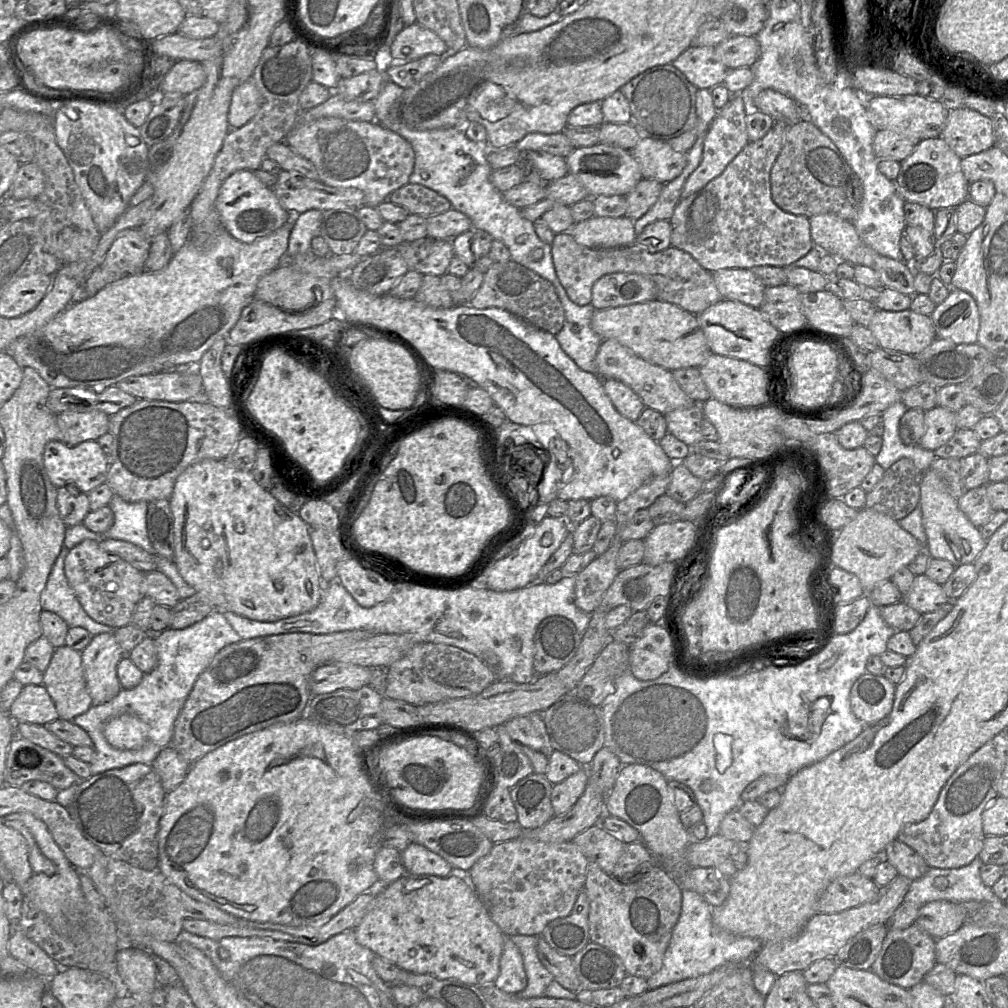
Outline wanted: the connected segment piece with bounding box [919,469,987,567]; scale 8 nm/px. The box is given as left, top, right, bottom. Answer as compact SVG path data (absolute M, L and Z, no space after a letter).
M933 470L923 473L921 481L920 502L922 523L927 535L926 552L932 558L945 559L958 567L974 563L985 548L985 540L980 529L974 526L968 517L959 509L957 499L948 491L942 478Z

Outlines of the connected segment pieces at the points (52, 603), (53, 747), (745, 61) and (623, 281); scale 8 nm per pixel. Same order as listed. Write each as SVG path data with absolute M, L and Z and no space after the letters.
M63 546L53 564L41 593L42 609L57 614L69 627L85 628L92 636L113 632L115 629L95 621L87 614L69 585L65 575L65 559L68 552L69 549Z
M15 722L15 735L61 756L72 755L74 747L48 731L44 725Z
M731 35L715 46L719 60L728 69L751 67L759 58L760 47L755 36Z
M611 273L592 286L591 304L595 310L642 303L656 299L653 282L644 275Z

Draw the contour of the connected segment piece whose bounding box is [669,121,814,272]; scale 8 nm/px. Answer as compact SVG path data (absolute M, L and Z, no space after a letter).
M775 121L766 135L748 144L726 169L706 186L680 199L671 217L671 246L690 254L704 269L714 272L725 268L750 269L755 266L790 266L813 247L809 218L782 210L771 195L770 174L783 147L788 125Z

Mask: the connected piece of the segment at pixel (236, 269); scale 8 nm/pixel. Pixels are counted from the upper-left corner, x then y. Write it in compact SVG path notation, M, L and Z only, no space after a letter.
M290 213L288 220L277 230L259 237L253 242L245 243L232 237L226 228L220 228L220 235L216 245L209 250L200 250L196 248L189 239L184 246L177 251L168 265L160 271L148 272L141 271L121 277L114 281L95 295L84 300L74 300L64 311L50 320L40 329L19 337L8 348L8 352L14 357L18 364L22 367L31 367L35 369L39 375L49 384L51 388L70 388L85 387L90 389L104 389L110 385L130 377L145 375L151 373L159 373L171 369L183 369L187 367L195 367L200 361L203 354L213 345L219 338L227 338L229 331L240 318L242 310L253 300L258 299L267 302L273 306L281 308L287 312L298 312L306 310L320 302L320 284L330 284L331 280L338 276L346 276L364 257L354 253L343 255L330 255L315 260L306 268L293 267L289 263L284 263L285 255L288 249L288 241L291 230L295 224L296 214Z

